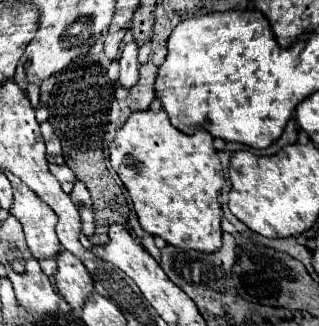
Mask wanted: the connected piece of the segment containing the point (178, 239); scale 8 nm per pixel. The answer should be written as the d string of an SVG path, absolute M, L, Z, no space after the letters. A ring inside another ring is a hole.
M152 110L134 112L122 128L118 128L116 138L110 144L110 164L124 182L126 190L130 192L134 210L138 214L140 226L144 232L152 236L160 236L166 244L184 248L184 250L198 250L198 252L214 252L222 246L222 208L218 204L218 192L224 184L222 164L218 152L212 146L212 136L206 130L196 130L194 134L182 134L174 128L168 116Z

